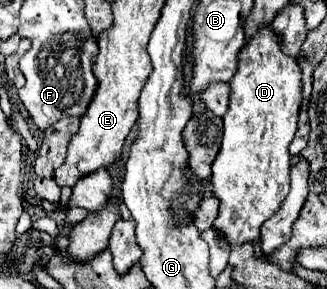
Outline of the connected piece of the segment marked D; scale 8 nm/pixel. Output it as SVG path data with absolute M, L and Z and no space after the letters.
M271 26L259 28L257 34L239 52L239 68L229 82L231 100L223 116L225 132L221 150L213 162L213 188L221 200L215 228L225 236L229 246L255 242L261 224L279 210L289 192L289 144L297 130L301 106L301 68L293 56L283 54L281 38Z

